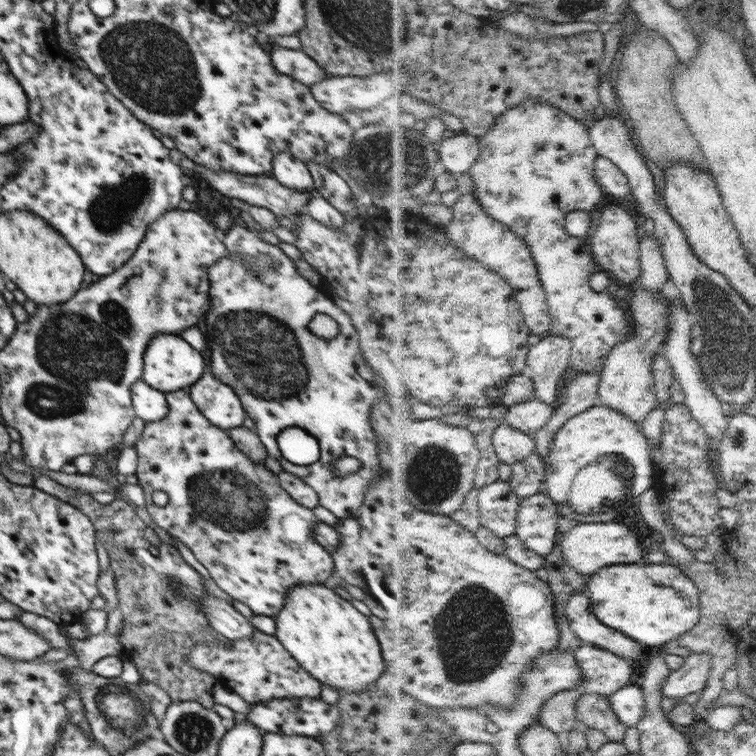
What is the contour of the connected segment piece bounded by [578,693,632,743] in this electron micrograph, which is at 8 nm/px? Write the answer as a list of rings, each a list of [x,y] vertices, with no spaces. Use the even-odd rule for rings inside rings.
[[[598,693],[583,694],[579,700],[578,720],[586,728],[595,728],[608,733],[611,741],[622,742],[631,733],[631,728],[615,712],[611,696]]]

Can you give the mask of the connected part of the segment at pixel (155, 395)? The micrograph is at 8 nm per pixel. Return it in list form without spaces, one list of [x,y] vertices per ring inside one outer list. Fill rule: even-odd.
[[[137,380],[131,386],[131,401],[135,415],[145,422],[162,420],[169,411],[165,392],[148,386],[143,380]]]

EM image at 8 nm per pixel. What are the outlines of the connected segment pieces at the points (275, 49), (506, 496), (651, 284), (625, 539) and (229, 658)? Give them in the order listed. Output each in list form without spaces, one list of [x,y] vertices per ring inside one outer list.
[[[271,43],[268,52],[278,72],[299,80],[308,88],[327,78],[328,73],[301,49],[288,49]]]
[[[498,481],[480,490],[483,526],[491,528],[500,538],[517,534],[523,499],[511,481]]]
[[[646,236],[642,240],[643,249],[643,275],[639,287],[654,291],[659,297],[662,288],[671,278],[669,268],[666,266],[662,241],[658,236]]]
[[[602,522],[602,524],[578,524],[560,535],[560,546],[565,552],[568,565],[590,576],[598,574],[604,566],[612,564],[636,564],[644,558],[644,546],[638,534],[620,522]]]
[[[254,629],[252,638],[236,640],[232,644],[224,644],[221,641],[217,645],[195,644],[189,650],[189,663],[201,672],[207,672],[209,676],[222,684],[230,692],[235,692],[244,699],[248,705],[256,703],[268,703],[272,699],[320,699],[322,684],[316,680],[307,670],[304,670],[293,659],[293,656],[280,644],[275,635],[264,634]]]

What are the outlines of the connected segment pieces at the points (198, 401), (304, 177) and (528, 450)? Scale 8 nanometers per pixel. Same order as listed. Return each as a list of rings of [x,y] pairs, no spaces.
[[[204,374],[190,392],[191,399],[214,426],[228,431],[243,426],[247,418],[238,396],[212,374]]]
[[[289,153],[276,154],[272,160],[271,171],[274,178],[288,188],[299,191],[315,191],[307,164],[292,157]]]
[[[507,421],[496,429],[494,442],[499,457],[508,464],[527,461],[538,449],[535,437],[524,434]]]

